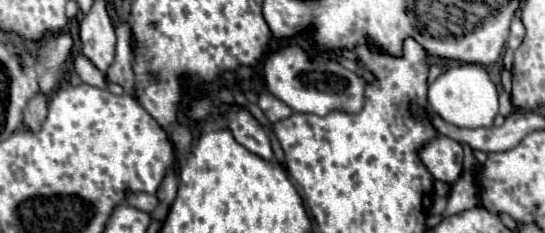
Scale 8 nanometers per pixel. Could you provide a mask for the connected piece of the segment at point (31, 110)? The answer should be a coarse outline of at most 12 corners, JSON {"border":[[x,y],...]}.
{"border":[[35,93],[23,111],[23,123],[39,129],[47,115],[47,97]]}

